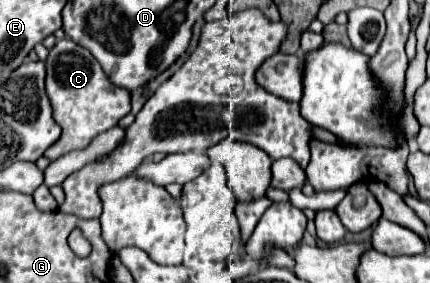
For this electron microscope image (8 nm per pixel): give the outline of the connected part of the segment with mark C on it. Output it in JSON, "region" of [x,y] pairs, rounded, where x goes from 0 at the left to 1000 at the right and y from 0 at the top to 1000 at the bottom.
{"region":[[[163,134],[130,148],[107,205],[107,325],[126,382],[126,424],[144,445],[144,481],[102,537],[112,565],[205,516],[219,481],[270,445],[302,396],[302,325],[265,304],[228,212]]]}

